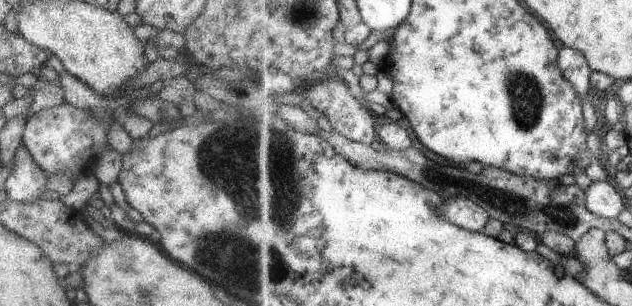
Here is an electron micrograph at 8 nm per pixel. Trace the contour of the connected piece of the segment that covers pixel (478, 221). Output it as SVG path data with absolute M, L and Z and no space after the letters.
M463 196L447 198L440 207L440 215L455 225L481 232L490 215L478 203Z

